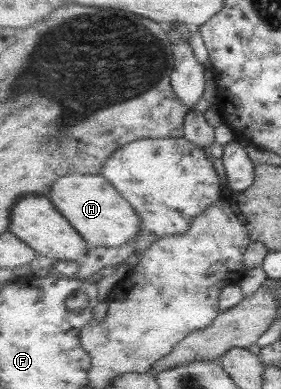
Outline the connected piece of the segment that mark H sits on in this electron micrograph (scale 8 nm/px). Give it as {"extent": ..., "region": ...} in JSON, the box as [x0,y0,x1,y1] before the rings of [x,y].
{"extent":[49,174,143,247],"region":[[[70,174],[58,178],[49,197],[89,244],[118,247],[143,232],[142,219],[131,203],[102,174]]]}

